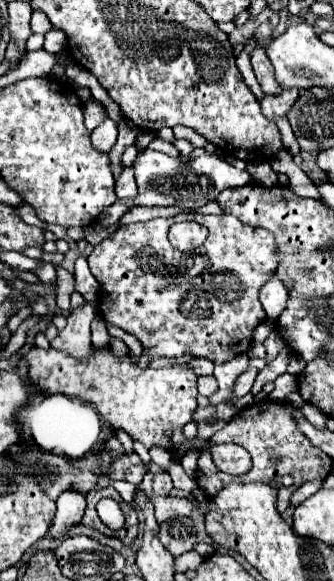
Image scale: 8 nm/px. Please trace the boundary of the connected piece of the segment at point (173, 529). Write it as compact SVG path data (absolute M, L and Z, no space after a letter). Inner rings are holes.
M171 517L165 523L161 523L159 529L159 539L173 557L191 551L195 545L195 537L197 531L191 517Z

